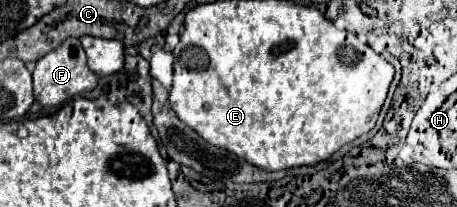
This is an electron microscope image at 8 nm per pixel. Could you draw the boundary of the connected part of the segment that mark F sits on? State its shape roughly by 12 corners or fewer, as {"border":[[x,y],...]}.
{"border":[[81,41],[37,61],[35,99],[49,107],[95,89]]}

